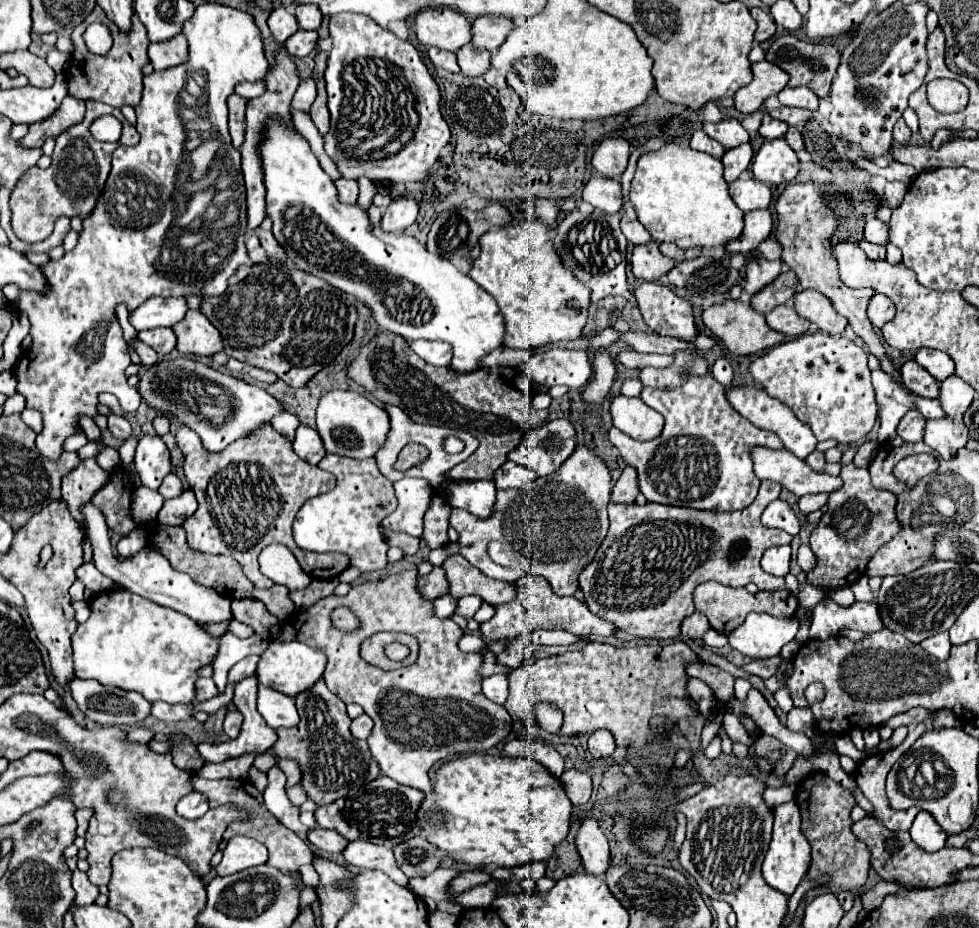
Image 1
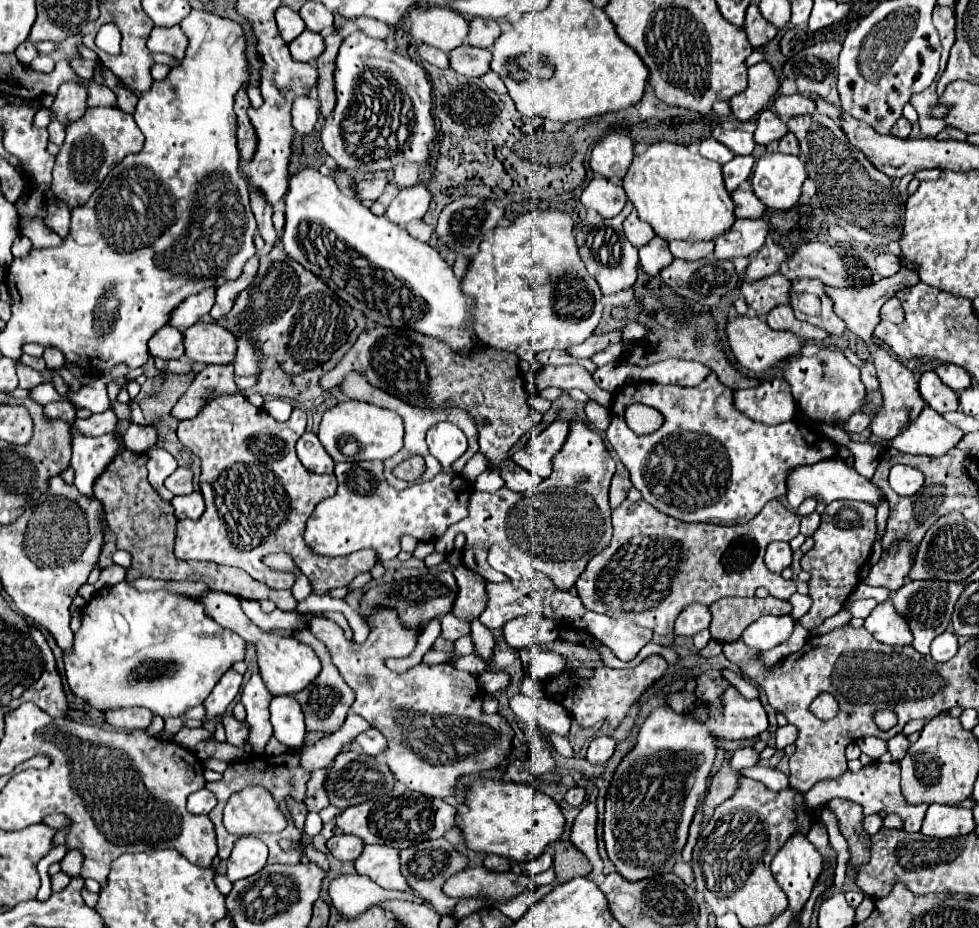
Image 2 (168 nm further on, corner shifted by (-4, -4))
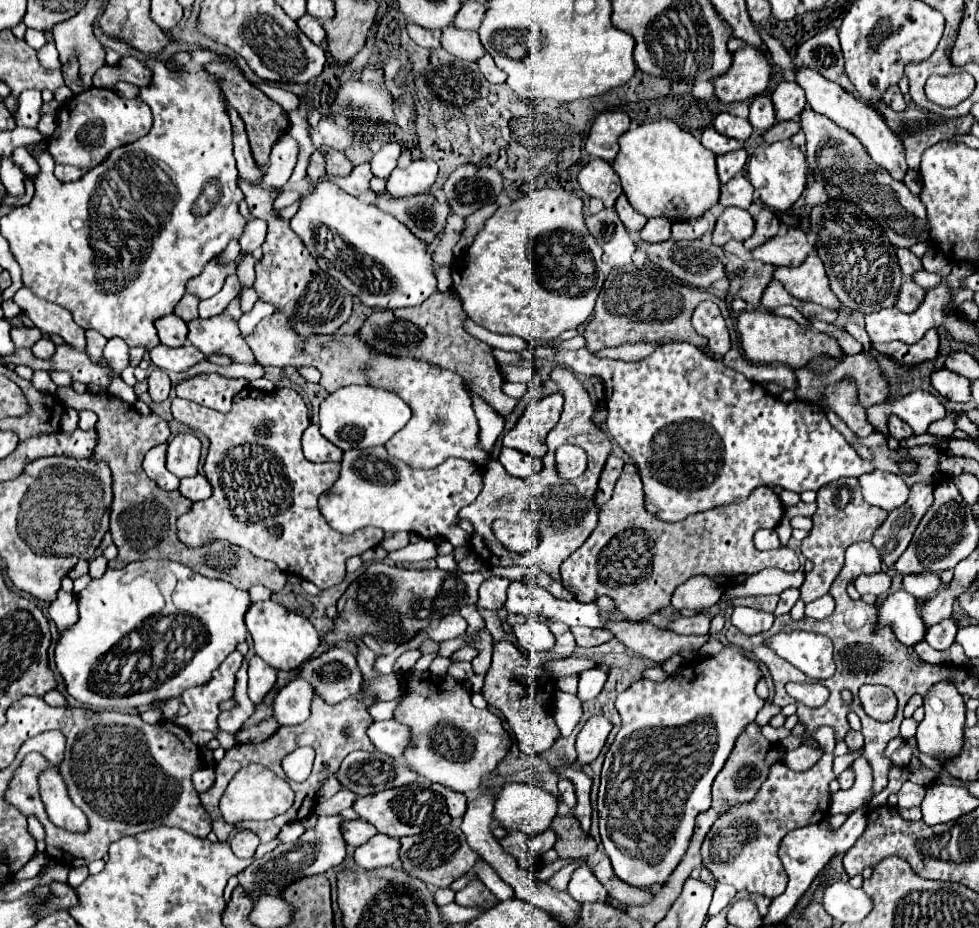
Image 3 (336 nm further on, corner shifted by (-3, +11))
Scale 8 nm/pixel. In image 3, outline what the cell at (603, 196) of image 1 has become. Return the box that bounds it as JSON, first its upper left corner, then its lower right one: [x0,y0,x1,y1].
[577,160,623,208]

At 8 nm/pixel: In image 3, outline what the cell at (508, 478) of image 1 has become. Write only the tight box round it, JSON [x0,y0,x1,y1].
[499,448,541,478]

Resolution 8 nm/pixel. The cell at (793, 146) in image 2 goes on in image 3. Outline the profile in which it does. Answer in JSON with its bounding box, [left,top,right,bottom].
[763,120,799,142]

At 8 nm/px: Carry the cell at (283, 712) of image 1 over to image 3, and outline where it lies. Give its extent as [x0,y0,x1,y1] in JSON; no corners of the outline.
[273,680,313,726]

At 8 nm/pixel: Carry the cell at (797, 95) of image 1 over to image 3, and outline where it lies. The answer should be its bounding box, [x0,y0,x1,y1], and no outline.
[771,82,805,120]

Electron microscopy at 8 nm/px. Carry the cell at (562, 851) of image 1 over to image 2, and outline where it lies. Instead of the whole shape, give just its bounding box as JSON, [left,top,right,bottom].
[552,839,592,883]

